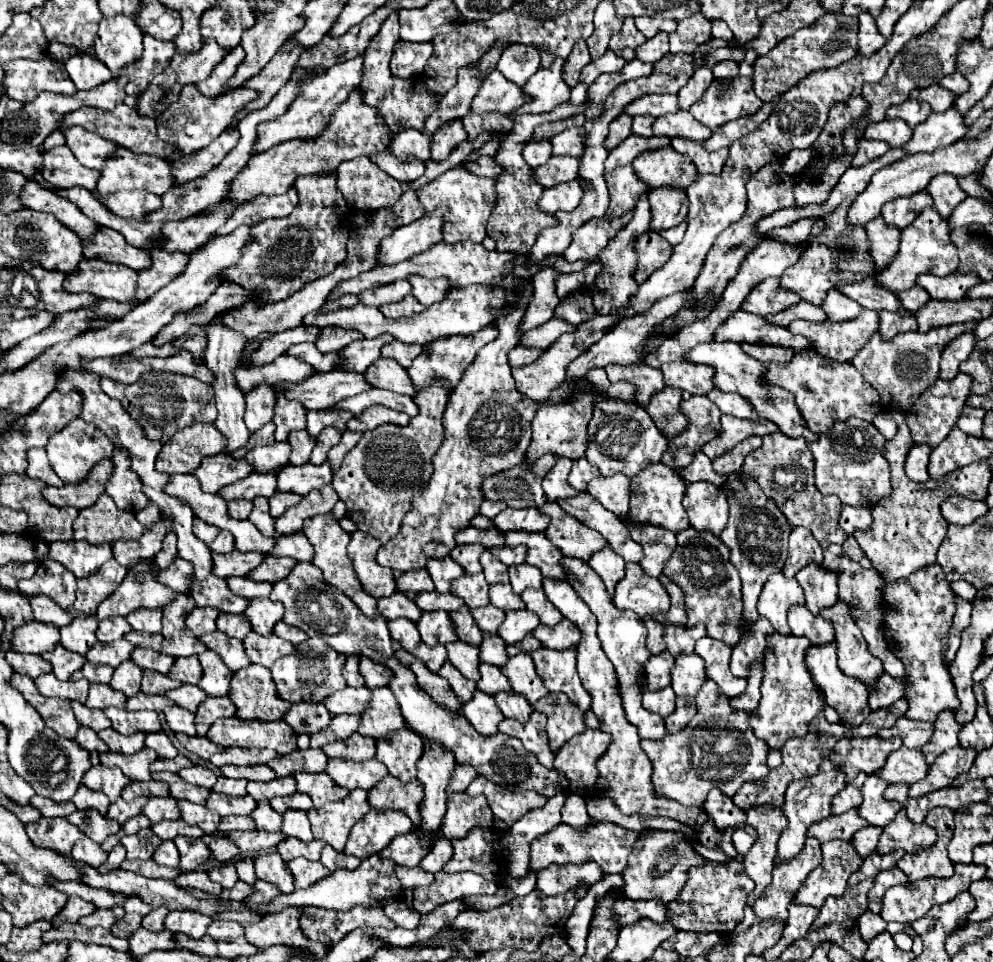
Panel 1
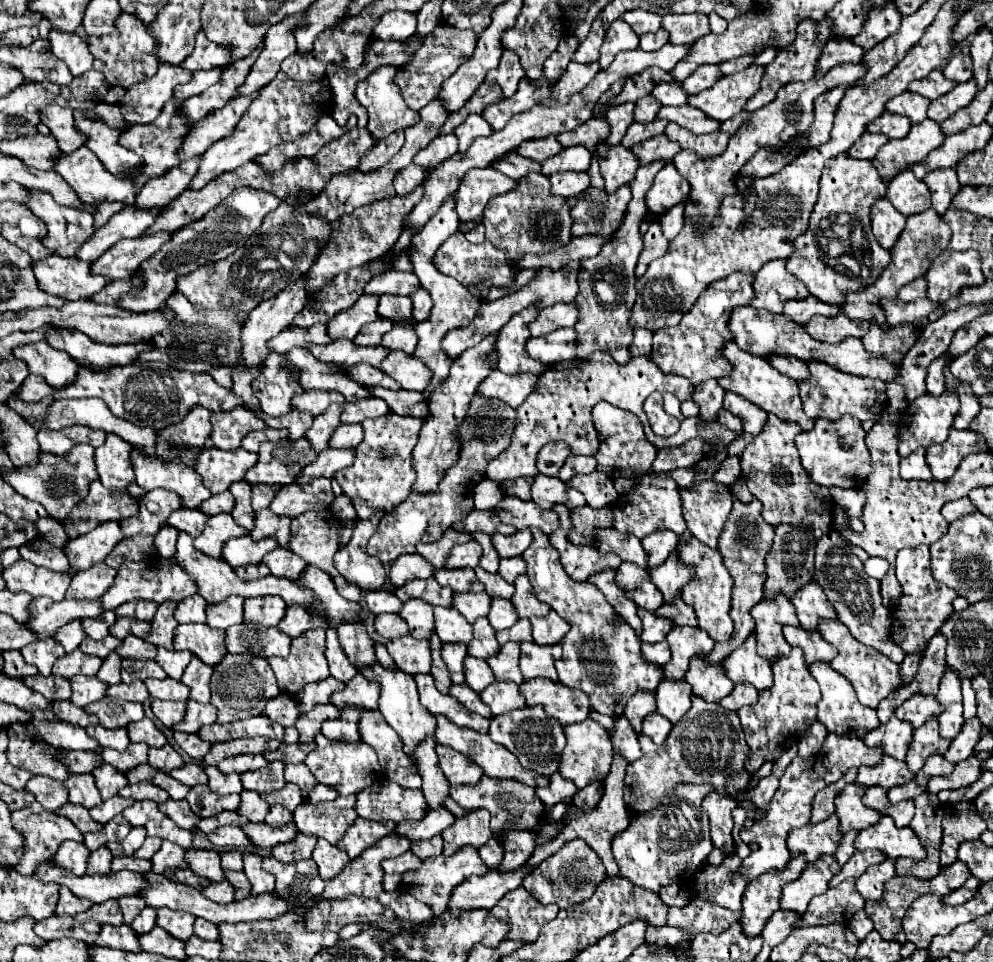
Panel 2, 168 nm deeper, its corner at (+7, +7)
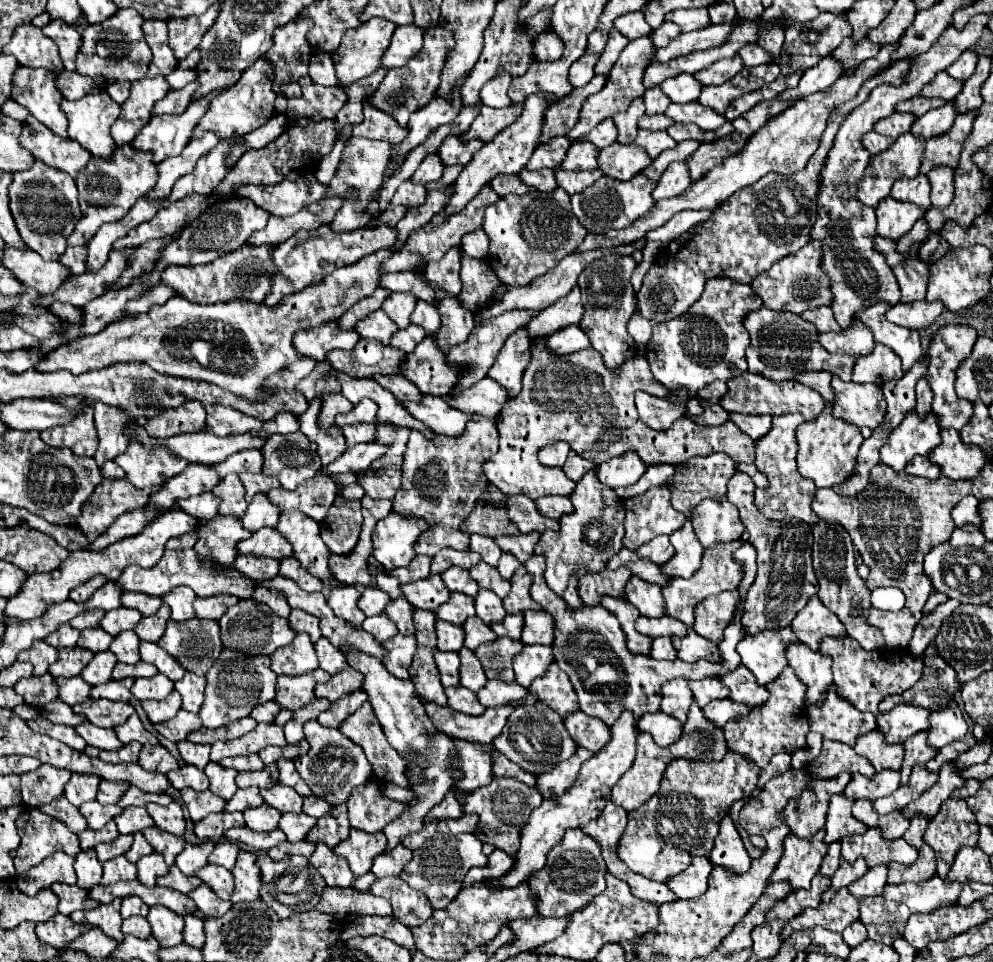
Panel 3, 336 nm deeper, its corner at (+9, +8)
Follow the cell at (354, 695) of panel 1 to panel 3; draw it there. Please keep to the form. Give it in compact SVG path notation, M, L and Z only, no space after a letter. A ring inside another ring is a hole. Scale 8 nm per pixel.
M321 668L307 672L303 676L279 676L277 678L277 694L275 702L279 708L285 710L297 710L307 706L311 700L315 700L313 688L319 682L327 682L331 676L323 672Z

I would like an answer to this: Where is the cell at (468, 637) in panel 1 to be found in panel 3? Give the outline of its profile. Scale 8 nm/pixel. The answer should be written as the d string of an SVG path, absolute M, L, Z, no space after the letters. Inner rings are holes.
M437 622L435 630L437 630L437 650L459 652L459 648L463 646L463 640L465 640L465 632L461 626Z

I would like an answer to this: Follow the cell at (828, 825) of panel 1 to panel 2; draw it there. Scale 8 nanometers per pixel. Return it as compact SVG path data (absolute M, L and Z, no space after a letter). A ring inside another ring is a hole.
M831 815L827 821L821 821L817 825L807 823L803 827L793 829L787 841L793 857L805 853L807 861L813 863L823 853L835 853L841 837L841 821L837 815Z

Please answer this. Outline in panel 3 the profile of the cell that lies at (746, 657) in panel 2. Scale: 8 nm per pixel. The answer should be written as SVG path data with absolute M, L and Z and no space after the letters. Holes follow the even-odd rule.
M743 666L733 670L731 674L721 676L721 682L731 690L729 698L745 704L749 710L759 708L767 700L767 688L755 684L755 676L751 676L751 672Z

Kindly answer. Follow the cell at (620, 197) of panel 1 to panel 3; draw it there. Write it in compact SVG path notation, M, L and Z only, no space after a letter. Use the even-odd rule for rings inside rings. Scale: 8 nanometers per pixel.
M611 144L599 152L599 168L617 180L631 180L653 160L637 144Z

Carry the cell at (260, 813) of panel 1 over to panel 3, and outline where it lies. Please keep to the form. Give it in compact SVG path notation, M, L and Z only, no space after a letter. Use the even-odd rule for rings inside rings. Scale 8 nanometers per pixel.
M239 788L235 796L227 802L225 812L243 812L253 806L261 806L263 798L259 794L259 788Z

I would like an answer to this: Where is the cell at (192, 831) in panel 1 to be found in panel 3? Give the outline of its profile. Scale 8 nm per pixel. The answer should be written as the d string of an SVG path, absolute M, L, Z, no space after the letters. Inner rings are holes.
M155 826L147 828L147 832L143 832L143 836L153 846L153 850L165 858L165 862L169 866L175 864L175 856L183 850L183 844L185 844L183 838L171 836L167 832L159 832L159 828L155 828Z

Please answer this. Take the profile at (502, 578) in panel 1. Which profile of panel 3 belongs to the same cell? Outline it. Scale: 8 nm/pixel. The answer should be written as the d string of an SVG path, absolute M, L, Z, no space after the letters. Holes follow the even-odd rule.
M471 536L471 546L469 546L471 552L477 552L489 566L497 566L499 562L499 556L501 556L501 550L497 546L497 542L489 536Z

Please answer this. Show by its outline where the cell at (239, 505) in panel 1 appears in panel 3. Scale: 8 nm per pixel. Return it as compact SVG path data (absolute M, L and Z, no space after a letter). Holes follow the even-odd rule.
M211 492L203 494L203 496L191 496L187 500L177 500L177 506L183 508L187 514L201 518L201 520L211 520L217 516L217 506L219 500L215 500L215 496Z

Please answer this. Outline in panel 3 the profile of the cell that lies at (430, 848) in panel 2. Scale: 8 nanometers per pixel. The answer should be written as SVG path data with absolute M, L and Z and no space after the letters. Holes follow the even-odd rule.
M413 832L413 834L405 836L405 838L401 840L401 844L403 844L405 848L409 848L409 850L415 850L415 848L419 848L419 846L425 844L425 836L423 836L423 832Z

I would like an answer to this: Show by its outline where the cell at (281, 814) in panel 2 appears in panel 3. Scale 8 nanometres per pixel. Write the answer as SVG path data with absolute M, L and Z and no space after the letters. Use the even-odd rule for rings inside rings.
M263 804L259 808L247 808L247 812L243 812L247 828L255 830L255 832L271 832L279 826L279 818L281 812L275 812L275 808Z

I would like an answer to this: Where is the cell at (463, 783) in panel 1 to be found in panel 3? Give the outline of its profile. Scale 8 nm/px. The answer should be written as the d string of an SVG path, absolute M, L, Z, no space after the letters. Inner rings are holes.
M455 740L455 746L459 750L455 768L459 768L465 778L455 780L455 788L465 790L465 792L473 792L481 786L487 786L493 780L493 758L491 752L495 750L493 744L471 744L465 740Z

